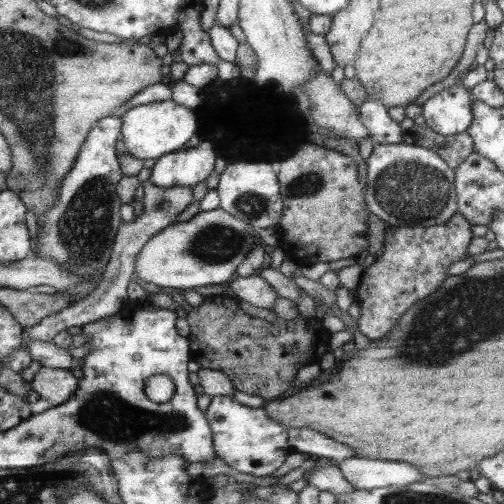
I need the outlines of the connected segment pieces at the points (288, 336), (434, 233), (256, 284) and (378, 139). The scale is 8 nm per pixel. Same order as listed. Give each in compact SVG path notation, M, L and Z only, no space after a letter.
M224 294L206 297L202 306L194 306L187 312L187 320L191 328L188 340L192 350L192 361L196 361L201 368L224 372L232 379L236 390L249 395L257 394L266 400L280 399L290 388L292 378L300 366L318 363L332 336L332 333L322 325L322 319L316 316L305 317L298 313L291 320L277 318L272 323L244 314L238 302L224 298Z
M458 212L452 221L434 227L394 227L386 231L384 236L384 249L382 254L376 256L375 261L363 268L362 278L357 290L357 302L361 306L361 315L356 319L358 330L363 336L370 340L382 339L395 328L404 314L416 302L431 296L434 291L438 291L443 286L444 279L448 278L448 268L452 262L460 260L466 256L466 248L472 240L470 234L471 222Z
M259 274L240 277L236 276L228 287L232 288L236 298L244 300L258 306L258 308L268 308L274 310L273 307L279 294L271 286L271 282L264 280Z
M368 97L358 110L374 144L401 143L404 139L404 130L392 120L384 104Z

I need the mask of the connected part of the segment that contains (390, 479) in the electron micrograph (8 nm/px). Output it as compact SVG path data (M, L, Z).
M352 457L337 462L356 490L372 490L392 485L408 485L420 480L427 481L412 464L402 462Z

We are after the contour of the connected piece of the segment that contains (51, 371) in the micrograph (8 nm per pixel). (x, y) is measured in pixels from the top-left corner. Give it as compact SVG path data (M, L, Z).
M42 367L31 381L34 397L44 398L56 406L64 404L78 391L78 378L63 369Z

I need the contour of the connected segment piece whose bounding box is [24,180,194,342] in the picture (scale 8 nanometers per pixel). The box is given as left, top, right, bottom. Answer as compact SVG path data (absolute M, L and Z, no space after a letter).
M149 180L141 182L141 184L144 187L144 199L142 199L144 211L141 214L136 214L134 222L122 222L118 226L116 235L112 239L112 247L110 247L110 254L112 255L110 255L110 261L106 263L100 284L96 286L90 295L54 314L46 316L37 325L28 327L24 331L24 340L51 341L56 334L70 328L70 326L81 326L88 324L88 322L96 322L96 320L106 318L106 316L114 316L129 301L128 284L135 277L136 255L154 235L176 223L178 221L177 217L190 205L194 198L192 187L162 188L152 184Z

